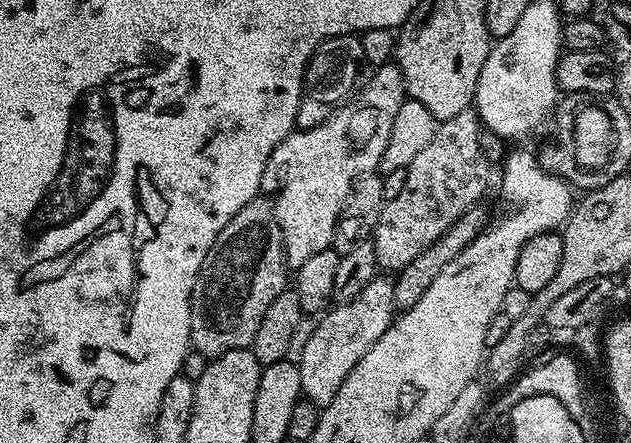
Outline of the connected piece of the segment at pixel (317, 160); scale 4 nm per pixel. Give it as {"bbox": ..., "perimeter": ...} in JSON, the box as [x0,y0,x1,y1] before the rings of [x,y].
{"bbox":[263,63,406,270],"perimeter":[[[395,63],[379,65],[376,72],[367,77],[366,83],[348,103],[341,106],[326,122],[313,128],[294,130],[270,154],[264,171],[263,191],[273,194],[272,209],[274,218],[280,227],[284,243],[284,258],[289,269],[295,270],[308,261],[313,254],[322,254],[332,246],[334,226],[338,222],[338,214],[346,202],[352,189],[352,183],[367,172],[379,169],[382,150],[386,150],[386,142],[390,142],[390,130],[394,126],[394,114],[398,114],[398,106],[406,98],[404,79]]]}

